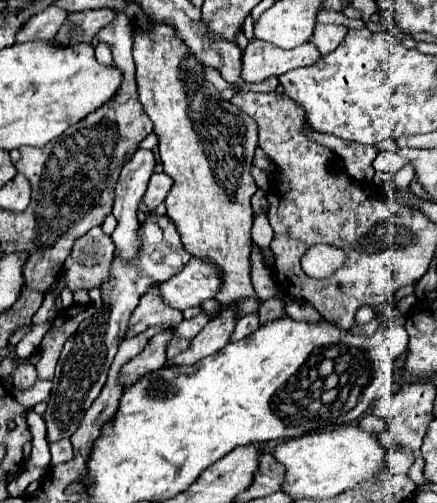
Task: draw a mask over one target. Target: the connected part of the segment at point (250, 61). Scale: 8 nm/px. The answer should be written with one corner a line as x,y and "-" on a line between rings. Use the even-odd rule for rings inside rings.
252,41
252,43
248,43
246,51
242,53
242,77
248,83
262,83
268,77
280,77
282,73
286,73
290,69
308,67
308,65
314,65
316,61
320,61
320,51
312,43
304,43
296,49
280,49
268,41

